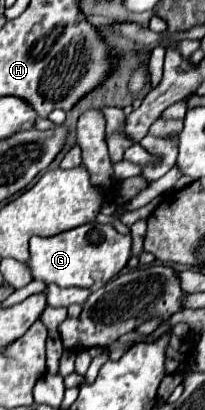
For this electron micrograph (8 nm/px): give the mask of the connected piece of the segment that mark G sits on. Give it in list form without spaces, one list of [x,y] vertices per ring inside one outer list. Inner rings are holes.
[[[84,224],[72,228],[64,234],[56,234],[50,238],[32,236],[30,238],[30,260],[28,266],[32,270],[34,280],[44,280],[46,284],[56,282],[58,286],[78,286],[78,288],[96,288],[120,274],[120,270],[128,264],[132,250],[132,238],[118,234],[112,224]]]

